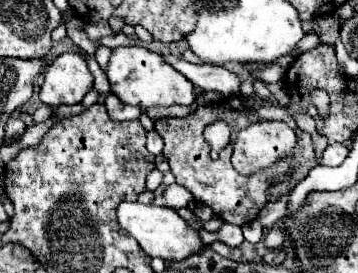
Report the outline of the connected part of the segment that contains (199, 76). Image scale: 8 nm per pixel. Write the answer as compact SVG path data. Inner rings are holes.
M167 54L165 56L175 70L179 70L183 76L187 76L195 86L201 90L215 90L221 92L223 96L235 96L239 94L241 88L241 78L227 70L225 66L215 66L215 64L189 64L179 56Z

